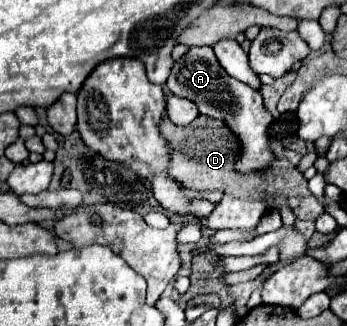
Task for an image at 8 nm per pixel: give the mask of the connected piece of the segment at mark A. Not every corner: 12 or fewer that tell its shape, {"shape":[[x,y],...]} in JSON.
{"shape":[[192,46],[166,88],[222,118],[242,142],[236,168],[270,166],[270,112],[258,90]]}

